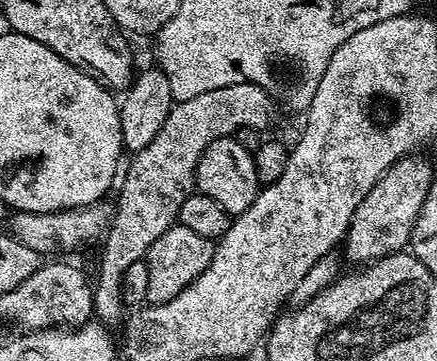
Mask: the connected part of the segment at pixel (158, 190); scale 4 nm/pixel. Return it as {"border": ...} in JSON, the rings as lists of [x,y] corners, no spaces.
{"border":[[[244,82],[218,87],[214,91],[202,91],[202,95],[194,95],[194,99],[177,101],[170,115],[166,115],[162,131],[158,131],[146,147],[131,154],[132,162],[128,170],[126,165],[119,182],[120,198],[116,201],[116,214],[111,214],[103,238],[100,271],[96,277],[94,275],[92,307],[101,322],[119,322],[125,316],[126,306],[120,295],[122,275],[130,263],[147,258],[148,248],[154,239],[158,239],[158,235],[177,224],[182,203],[196,189],[196,168],[206,147],[220,137],[233,136],[239,125],[245,125],[248,129],[264,129],[271,123],[272,97],[268,91],[265,86]]]}

